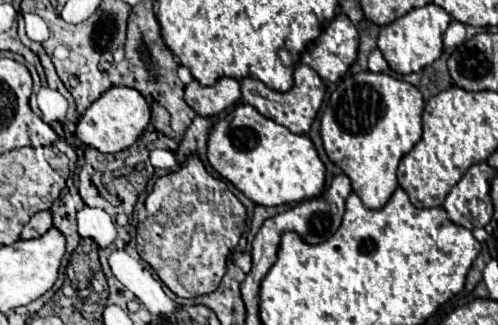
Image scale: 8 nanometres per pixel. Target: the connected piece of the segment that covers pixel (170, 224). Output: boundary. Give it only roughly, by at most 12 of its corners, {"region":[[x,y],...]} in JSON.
{"region":[[189,155],[157,179],[137,251],[179,297],[211,293],[245,207]]}

